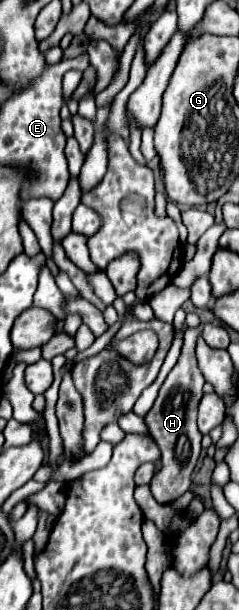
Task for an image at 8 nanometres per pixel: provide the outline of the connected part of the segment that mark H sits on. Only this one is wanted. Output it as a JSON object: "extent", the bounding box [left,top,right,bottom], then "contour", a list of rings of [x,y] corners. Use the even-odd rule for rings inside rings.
{"extent":[145,327,205,505],"contour":[[[199,327],[185,331],[181,357],[177,365],[171,369],[171,373],[167,375],[167,381],[161,385],[155,405],[145,415],[145,423],[157,447],[161,449],[161,461],[163,461],[163,469],[151,481],[151,493],[159,505],[173,503],[189,489],[191,473],[201,453],[201,433],[197,429],[197,407],[199,407],[199,399],[203,397],[205,379],[195,359],[197,337],[199,337]]]}

